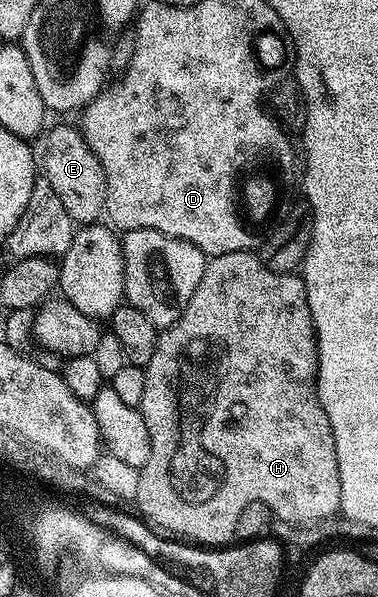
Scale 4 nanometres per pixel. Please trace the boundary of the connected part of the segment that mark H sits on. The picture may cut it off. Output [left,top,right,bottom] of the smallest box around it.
[134,251,342,547]

